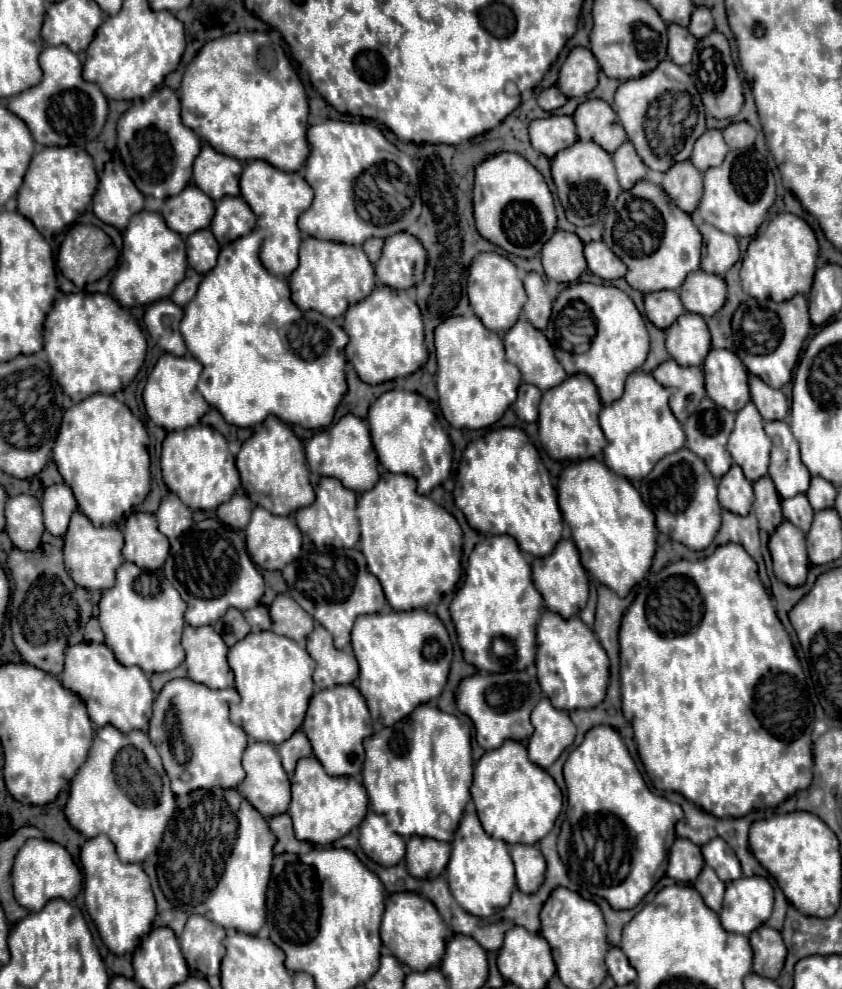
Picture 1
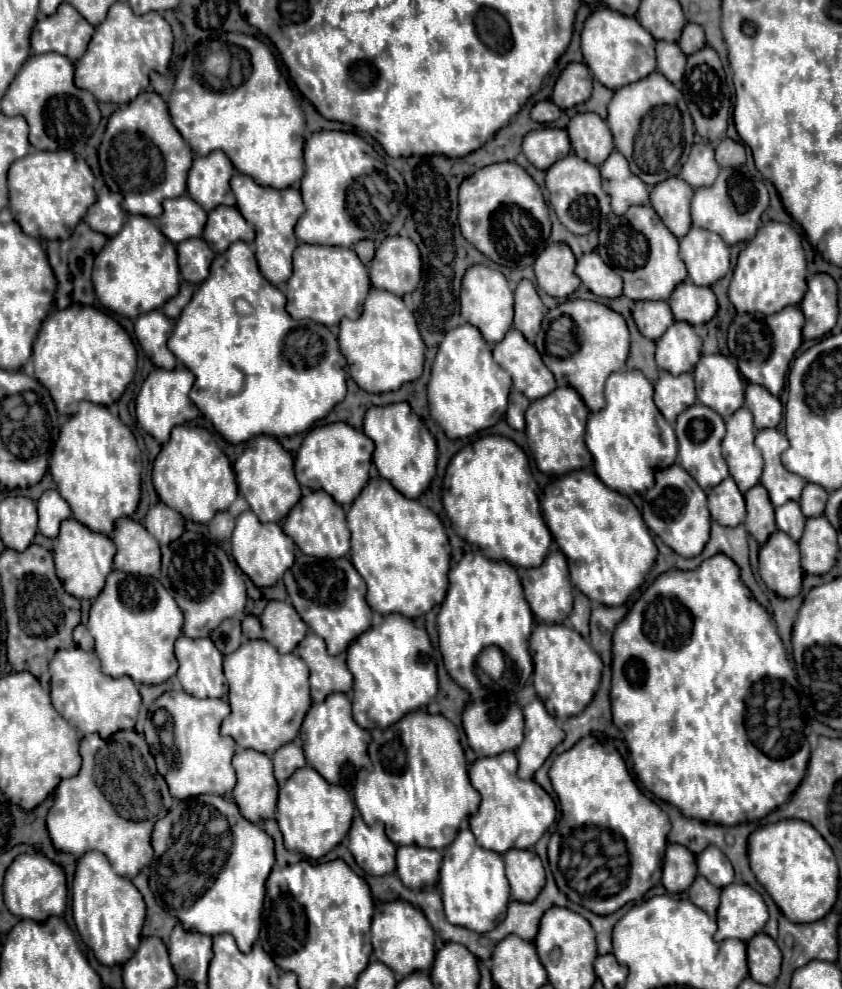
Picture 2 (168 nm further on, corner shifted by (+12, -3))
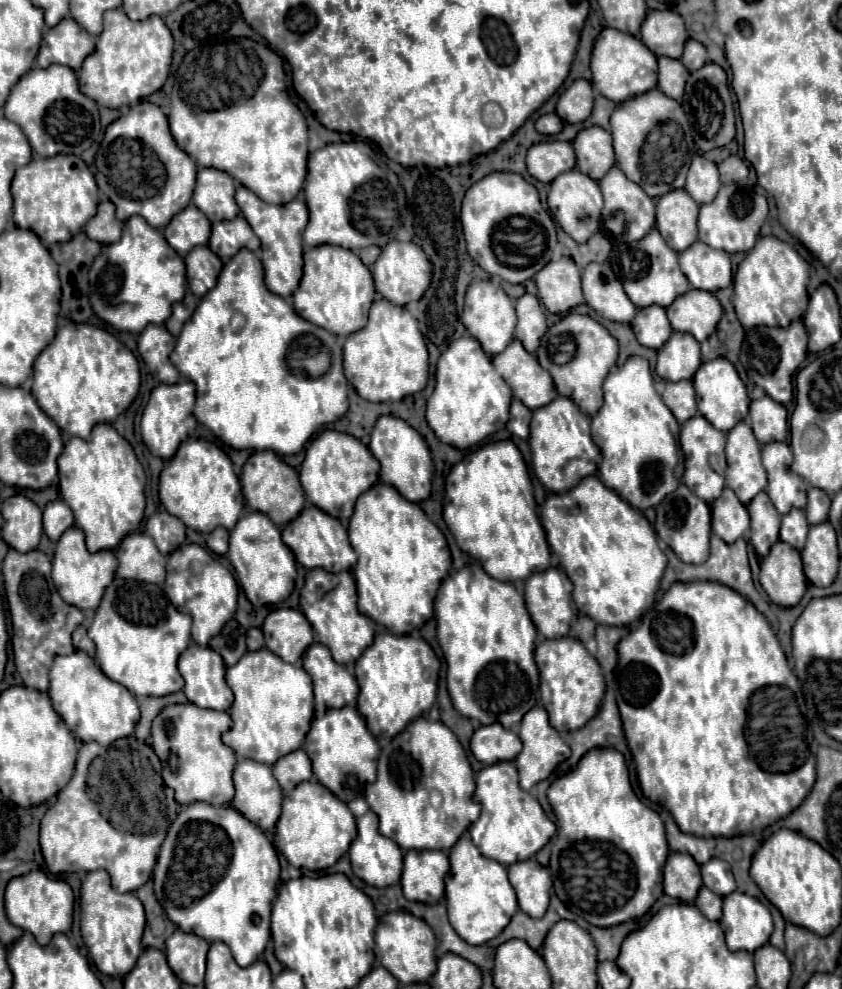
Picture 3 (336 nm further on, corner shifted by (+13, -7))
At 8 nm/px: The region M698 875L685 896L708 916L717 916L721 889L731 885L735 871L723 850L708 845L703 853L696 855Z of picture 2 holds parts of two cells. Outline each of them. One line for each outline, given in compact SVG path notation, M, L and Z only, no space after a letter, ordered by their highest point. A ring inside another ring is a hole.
M708 845L703 853L696 855L696 861L698 875L704 876L713 886L724 889L735 882L732 863L717 846Z
M697 875L690 889L687 890L685 896L692 901L698 908L704 910L708 916L717 916L720 905L721 889L713 886L708 879L702 875Z

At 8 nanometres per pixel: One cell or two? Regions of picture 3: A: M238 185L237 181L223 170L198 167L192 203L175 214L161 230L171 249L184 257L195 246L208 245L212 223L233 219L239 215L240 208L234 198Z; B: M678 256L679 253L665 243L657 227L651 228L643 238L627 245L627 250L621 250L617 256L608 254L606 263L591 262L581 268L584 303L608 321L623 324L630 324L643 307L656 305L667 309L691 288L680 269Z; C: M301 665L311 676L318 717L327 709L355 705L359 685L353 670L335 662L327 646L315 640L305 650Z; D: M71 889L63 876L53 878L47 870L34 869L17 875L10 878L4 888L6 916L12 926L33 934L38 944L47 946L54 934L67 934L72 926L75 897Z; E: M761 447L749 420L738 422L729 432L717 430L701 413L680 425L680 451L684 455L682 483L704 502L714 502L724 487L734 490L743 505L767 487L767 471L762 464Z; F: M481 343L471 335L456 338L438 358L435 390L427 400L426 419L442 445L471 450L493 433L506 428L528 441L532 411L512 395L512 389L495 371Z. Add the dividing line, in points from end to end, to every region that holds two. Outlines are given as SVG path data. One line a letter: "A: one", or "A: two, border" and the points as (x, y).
A: two, border (192, 202), (202, 213), (211, 223)
B: two, border (607, 261), (614, 275), (621, 283), (624, 293), (638, 308)
C: one
D: one
E: two, border (726, 433), (724, 448), (726, 468), (723, 473), (726, 486)
F: two, border (513, 396), (509, 405), (509, 416), (505, 427)

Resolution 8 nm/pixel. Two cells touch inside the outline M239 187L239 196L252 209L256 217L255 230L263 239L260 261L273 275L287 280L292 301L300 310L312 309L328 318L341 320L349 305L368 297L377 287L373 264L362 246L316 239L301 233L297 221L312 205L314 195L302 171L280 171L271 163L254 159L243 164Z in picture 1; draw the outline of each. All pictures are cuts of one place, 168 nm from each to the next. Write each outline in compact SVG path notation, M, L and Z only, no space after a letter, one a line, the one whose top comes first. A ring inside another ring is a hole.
M262 159L243 164L239 180L241 199L248 203L256 217L256 227L262 237L260 261L273 275L288 278L299 262L299 248L304 235L298 228L300 215L310 208L314 190L308 186L302 171L280 171Z
M304 236L299 248L297 267L286 280L292 301L300 310L312 309L338 320L343 318L349 305L368 297L378 284L373 264L366 257L362 246L312 236Z

